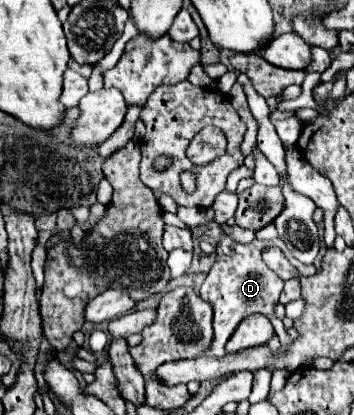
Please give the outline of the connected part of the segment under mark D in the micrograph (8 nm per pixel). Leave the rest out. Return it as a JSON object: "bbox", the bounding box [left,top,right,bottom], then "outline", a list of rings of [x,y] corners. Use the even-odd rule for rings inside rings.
{"bbox":[200,233,316,357],"outline":[[[224,233],[220,243],[216,245],[216,261],[210,267],[206,279],[204,279],[202,287],[200,287],[200,297],[204,301],[208,301],[212,305],[212,309],[214,309],[214,339],[212,339],[212,347],[210,347],[214,357],[224,357],[226,355],[224,347],[226,347],[228,339],[232,337],[232,333],[236,331],[240,321],[254,315],[254,313],[262,313],[276,327],[276,333],[280,335],[282,351],[286,351],[288,345],[292,343],[292,339],[288,337],[282,321],[278,321],[276,315],[274,315],[274,309],[278,305],[278,297],[280,297],[284,281],[262,259],[262,249],[272,247],[272,245],[280,247],[284,251],[284,255],[290,259],[290,263],[296,263],[296,267],[304,269],[302,271],[304,275],[314,275],[316,273],[314,265],[304,265],[298,259],[294,259],[294,255],[290,255],[290,251],[286,249],[286,245],[280,239],[274,239],[274,241],[254,239],[252,243],[242,245],[242,243],[234,241],[230,235]]]}

